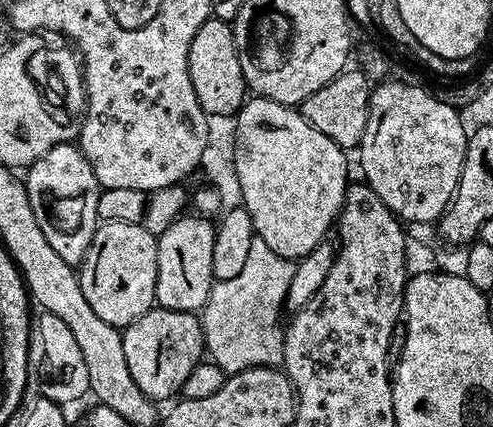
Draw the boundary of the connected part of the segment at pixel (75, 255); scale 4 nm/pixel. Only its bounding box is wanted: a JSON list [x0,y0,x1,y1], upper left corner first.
[23,143,103,268]

